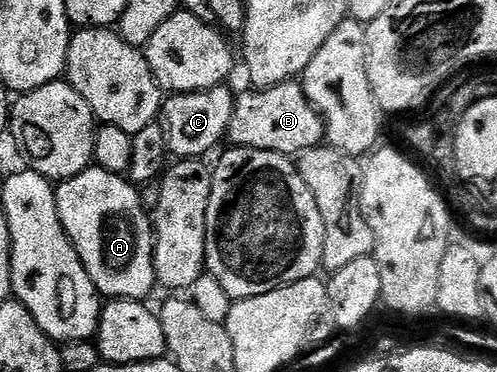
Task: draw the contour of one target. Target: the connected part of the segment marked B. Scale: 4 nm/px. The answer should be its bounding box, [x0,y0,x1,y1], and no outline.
[228,80,326,155]

